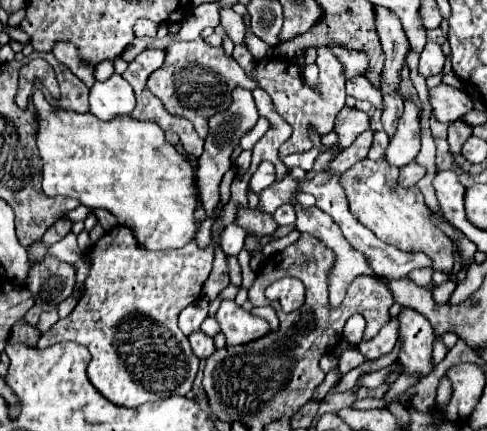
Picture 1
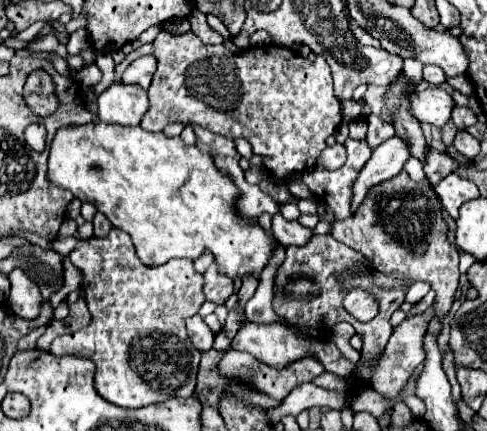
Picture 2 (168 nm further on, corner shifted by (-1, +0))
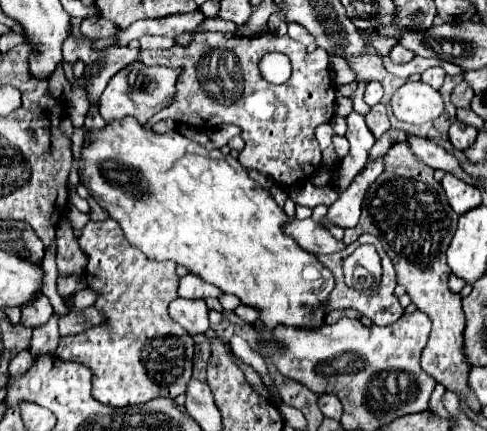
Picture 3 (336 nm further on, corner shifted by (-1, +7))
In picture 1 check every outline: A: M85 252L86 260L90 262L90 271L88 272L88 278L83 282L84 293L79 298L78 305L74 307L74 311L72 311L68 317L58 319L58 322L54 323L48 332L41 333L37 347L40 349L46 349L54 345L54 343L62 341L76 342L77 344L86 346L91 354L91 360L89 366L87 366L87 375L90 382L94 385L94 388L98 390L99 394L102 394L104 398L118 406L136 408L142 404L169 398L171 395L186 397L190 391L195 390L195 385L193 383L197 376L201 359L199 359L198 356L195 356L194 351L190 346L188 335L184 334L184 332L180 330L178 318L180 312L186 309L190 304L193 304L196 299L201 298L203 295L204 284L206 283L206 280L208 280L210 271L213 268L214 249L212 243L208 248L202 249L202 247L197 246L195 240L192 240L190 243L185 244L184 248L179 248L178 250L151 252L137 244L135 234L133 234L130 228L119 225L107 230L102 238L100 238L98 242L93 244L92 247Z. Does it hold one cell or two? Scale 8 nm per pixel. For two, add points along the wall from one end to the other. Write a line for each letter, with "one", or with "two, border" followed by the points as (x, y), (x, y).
A: one

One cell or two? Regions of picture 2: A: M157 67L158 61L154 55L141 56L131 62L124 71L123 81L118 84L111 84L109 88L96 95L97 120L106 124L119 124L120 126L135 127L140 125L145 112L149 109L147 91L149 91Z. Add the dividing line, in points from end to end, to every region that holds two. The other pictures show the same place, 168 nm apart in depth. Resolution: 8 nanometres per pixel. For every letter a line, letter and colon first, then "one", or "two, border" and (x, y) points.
A: two, border (123, 80), (127, 84), (136, 84), (146, 91)

